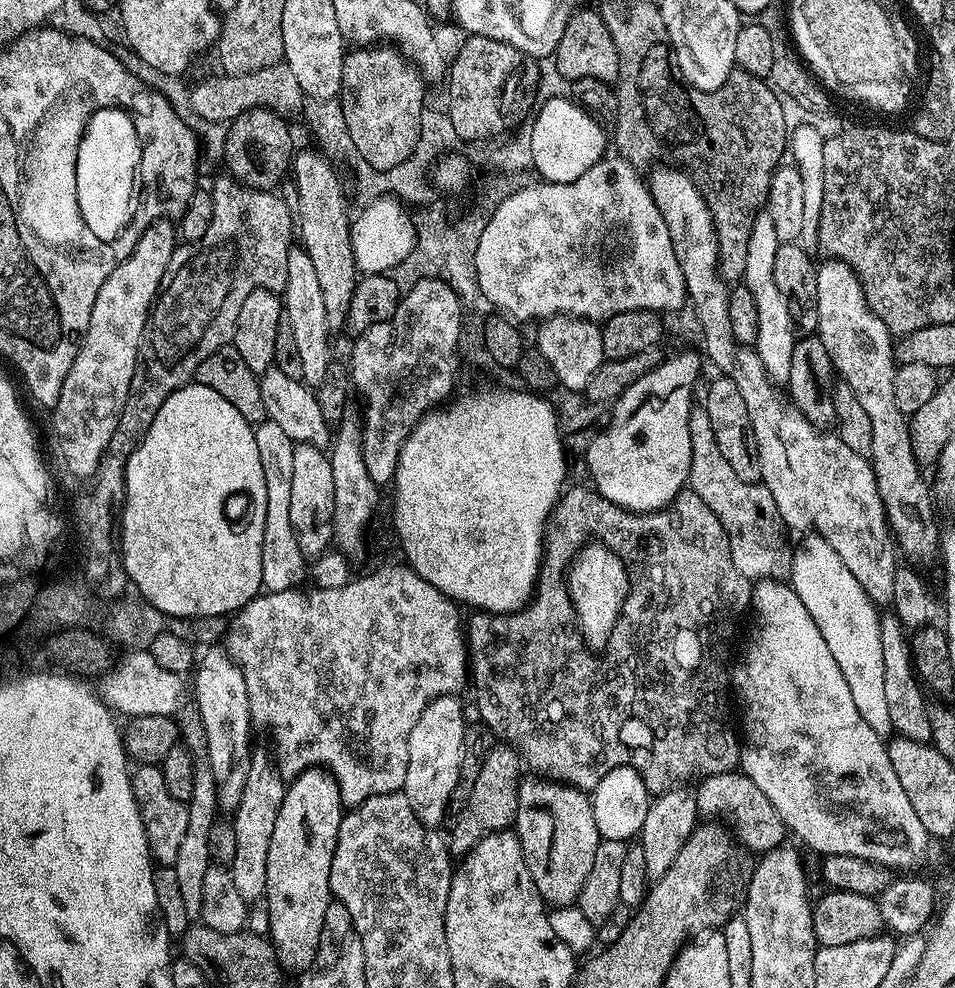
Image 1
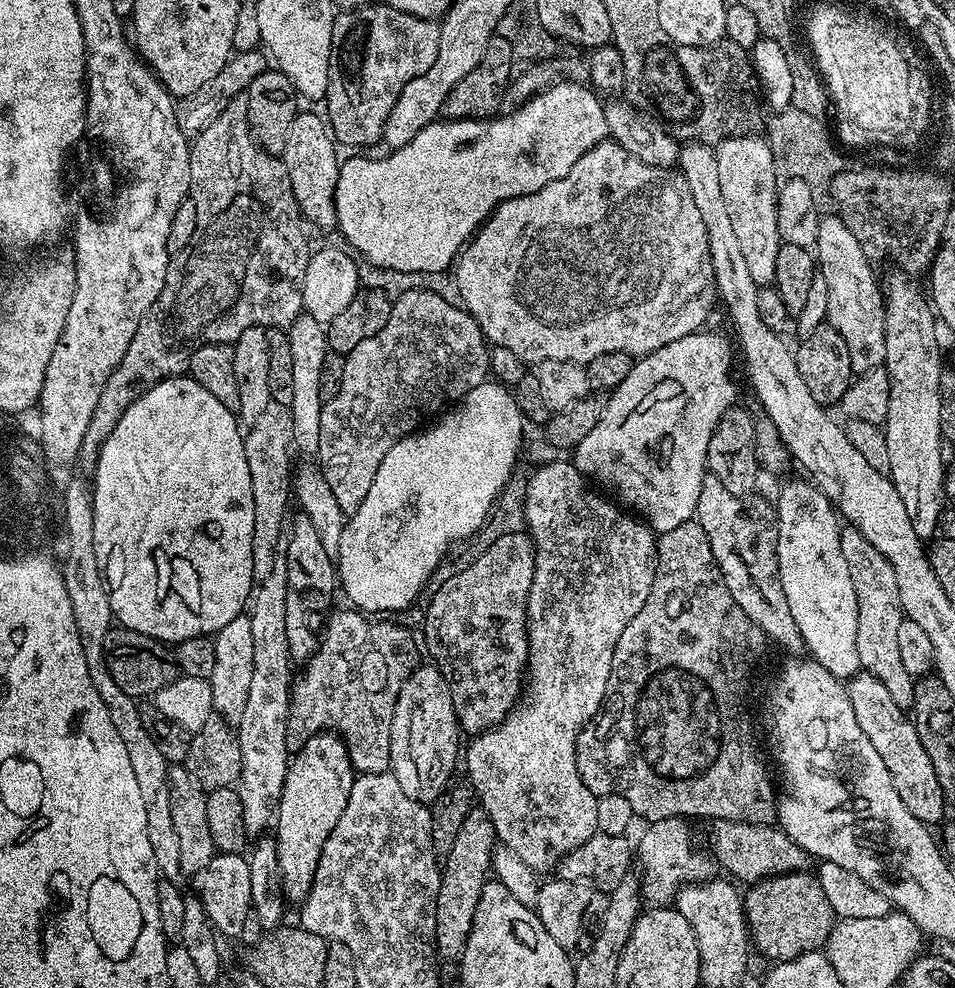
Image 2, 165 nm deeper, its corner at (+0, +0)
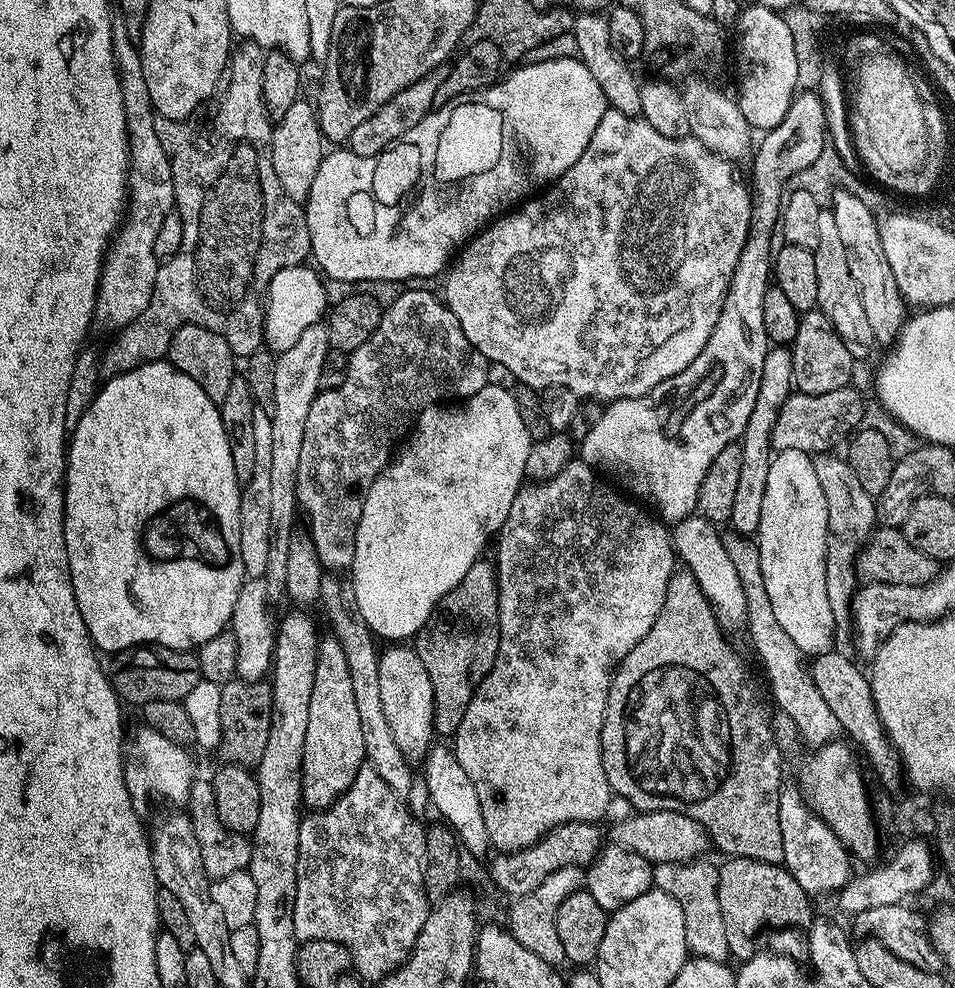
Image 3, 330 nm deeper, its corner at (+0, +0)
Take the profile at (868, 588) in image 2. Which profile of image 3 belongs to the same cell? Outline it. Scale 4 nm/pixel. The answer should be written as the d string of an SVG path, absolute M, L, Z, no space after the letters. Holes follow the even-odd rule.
M817 452L812 456L812 465L814 474L822 485L822 494L826 494L826 518L828 519L824 559L826 594L830 598L830 610L834 610L837 614L844 614L849 611L850 597L858 584L856 558L877 527L876 500L866 490L862 490L862 482L858 482L858 474L854 474L847 459L843 455L836 455L832 452Z

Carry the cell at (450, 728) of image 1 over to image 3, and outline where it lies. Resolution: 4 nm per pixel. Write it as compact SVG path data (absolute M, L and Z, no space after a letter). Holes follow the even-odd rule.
M415 647L385 648L388 649L380 652L378 662L378 687L382 693L382 710L386 714L386 722L390 722L390 730L394 730L394 742L398 742L398 750L402 750L402 754L409 761L419 761L434 742L434 692L430 674L426 674L426 666L422 666L422 658L418 658Z

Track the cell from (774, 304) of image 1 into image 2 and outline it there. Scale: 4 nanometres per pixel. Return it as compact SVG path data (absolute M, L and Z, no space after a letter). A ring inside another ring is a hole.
M760 134L730 136L715 145L714 151L718 162L718 183L722 186L722 199L730 213L730 223L734 235L738 237L746 267L756 284L768 286L776 279L774 265L778 263L778 250L782 241L778 234L776 213L777 157L771 143L764 136L763 138Z

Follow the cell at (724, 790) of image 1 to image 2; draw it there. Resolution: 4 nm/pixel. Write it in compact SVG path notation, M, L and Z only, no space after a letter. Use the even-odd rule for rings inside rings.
M675 816L665 820L654 820L647 825L648 828L638 840L638 868L644 871L642 875L642 896L649 905L664 906L669 902L675 901L676 893L686 884L698 884L701 880L710 880L717 875L718 865L711 855L703 856L700 852L692 849L692 828L687 819Z

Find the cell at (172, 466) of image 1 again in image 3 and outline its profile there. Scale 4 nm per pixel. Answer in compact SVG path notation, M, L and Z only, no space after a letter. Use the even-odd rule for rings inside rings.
M167 359L155 360L152 364L143 364L129 372L123 372L120 376L114 376L105 379L99 385L99 392L89 408L82 414L81 421L78 422L76 429L70 432L70 443L66 448L66 467L64 469L64 541L66 542L66 558L70 566L70 578L72 579L72 589L74 598L78 602L78 610L82 614L82 622L86 622L86 630L90 634L92 643L96 645L101 653L115 654L125 652L127 648L137 646L147 646L150 644L160 644L164 648L182 648L185 650L199 649L201 644L210 642L218 633L225 631L231 625L232 615L234 614L234 602L238 602L238 594L242 590L245 582L244 567L242 566L242 546L238 546L238 506L240 505L240 493L242 485L238 482L236 471L234 470L234 461L230 455L230 438L226 438L226 430L222 427L222 418L220 417L220 406L210 402L206 398L206 393L202 391L202 386L194 382L194 378L189 378L182 374L173 364L168 363Z

